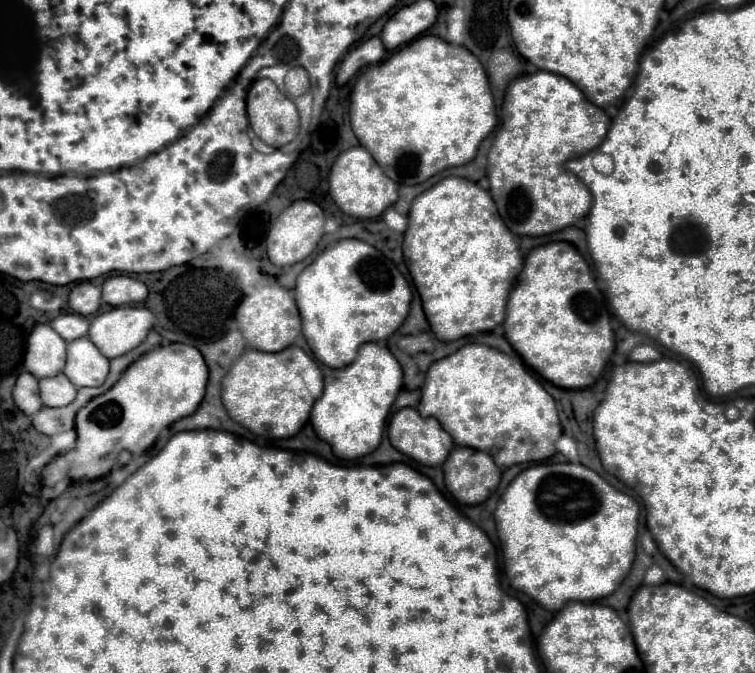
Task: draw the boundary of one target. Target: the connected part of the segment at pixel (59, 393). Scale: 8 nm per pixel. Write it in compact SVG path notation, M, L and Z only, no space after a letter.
M65 374L39 380L39 390L45 406L67 406L77 394L77 388L69 382L69 378L65 378Z

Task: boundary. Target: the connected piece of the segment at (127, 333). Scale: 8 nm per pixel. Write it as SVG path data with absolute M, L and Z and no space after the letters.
M113 308L97 314L89 324L89 340L107 358L117 358L139 346L155 326L155 316L147 308Z

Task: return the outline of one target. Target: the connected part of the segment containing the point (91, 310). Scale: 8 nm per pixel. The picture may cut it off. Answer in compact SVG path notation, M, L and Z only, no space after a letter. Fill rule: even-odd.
M79 282L69 294L69 306L81 316L95 314L101 306L101 288L91 282Z

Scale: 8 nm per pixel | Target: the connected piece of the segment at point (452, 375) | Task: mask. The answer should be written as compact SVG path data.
M465 344L457 352L433 362L427 370L423 396L417 410L421 416L437 418L457 446L487 452L499 468L551 458L555 454L555 442L561 436L561 424L553 396L543 390L543 386L533 378L519 358L507 356L485 344Z

